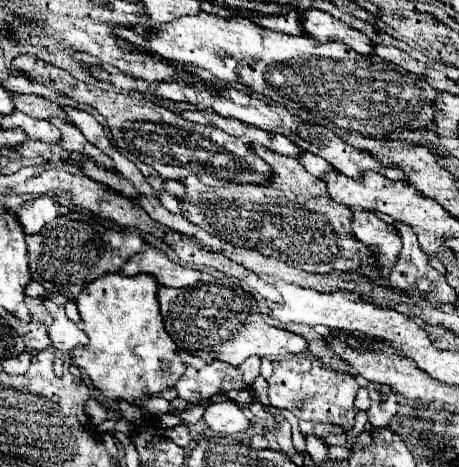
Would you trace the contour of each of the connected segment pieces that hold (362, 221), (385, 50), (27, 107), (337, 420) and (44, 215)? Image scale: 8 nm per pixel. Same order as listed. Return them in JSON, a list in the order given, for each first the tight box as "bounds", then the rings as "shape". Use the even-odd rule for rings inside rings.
[{"bounds":[352,211,402,267],"shape":[[[354,211],[352,231],[356,239],[360,239],[366,245],[374,245],[376,261],[380,267],[392,267],[400,249],[402,249],[402,237],[396,231],[394,225],[388,225],[386,221],[378,219],[370,211]]]},{"bounds":[374,45,418,67],"shape":[[[376,45],[374,47],[374,55],[378,55],[382,61],[390,61],[396,63],[400,67],[418,67],[418,63],[404,51],[396,49],[396,47],[388,47],[388,45]]]},{"bounds":[10,93,64,119],"shape":[[[10,93],[12,101],[16,103],[16,109],[22,113],[28,113],[30,117],[40,117],[40,119],[50,119],[50,117],[64,117],[64,111],[58,103],[52,103],[44,97],[38,95],[22,95],[22,93]]]},{"bounds":[268,355,358,439],"shape":[[[292,355],[274,361],[274,373],[268,377],[268,395],[274,407],[292,411],[298,417],[302,435],[316,435],[320,439],[328,435],[342,435],[354,427],[354,397],[358,383],[348,373],[338,373],[322,365],[314,355]]]},{"bounds":[18,197,64,235],"shape":[[[34,197],[22,205],[22,209],[18,211],[18,219],[20,219],[24,231],[28,235],[34,235],[46,223],[60,217],[62,207],[64,205],[62,205],[60,197]]]}]

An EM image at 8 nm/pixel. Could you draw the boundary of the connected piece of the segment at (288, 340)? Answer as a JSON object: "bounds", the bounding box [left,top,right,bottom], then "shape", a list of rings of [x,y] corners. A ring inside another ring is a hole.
{"bounds":[158,281,308,365],"shape":[[[200,281],[188,289],[160,287],[158,301],[164,317],[168,335],[176,341],[180,349],[198,355],[204,361],[226,361],[230,365],[240,365],[250,355],[276,357],[288,353],[302,353],[308,341],[286,329],[268,325],[262,319],[260,309],[250,293],[240,285],[228,281]]]}

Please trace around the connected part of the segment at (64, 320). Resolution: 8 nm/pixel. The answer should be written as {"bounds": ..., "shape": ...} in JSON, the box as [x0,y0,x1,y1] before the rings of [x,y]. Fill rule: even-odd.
{"bounds":[44,299,88,353],"shape":[[[44,299],[46,309],[54,317],[52,325],[48,327],[48,335],[52,339],[52,347],[62,353],[72,353],[76,347],[82,347],[88,343],[86,333],[78,327],[78,323],[70,321],[64,313],[64,307],[52,303],[50,299]]]}

